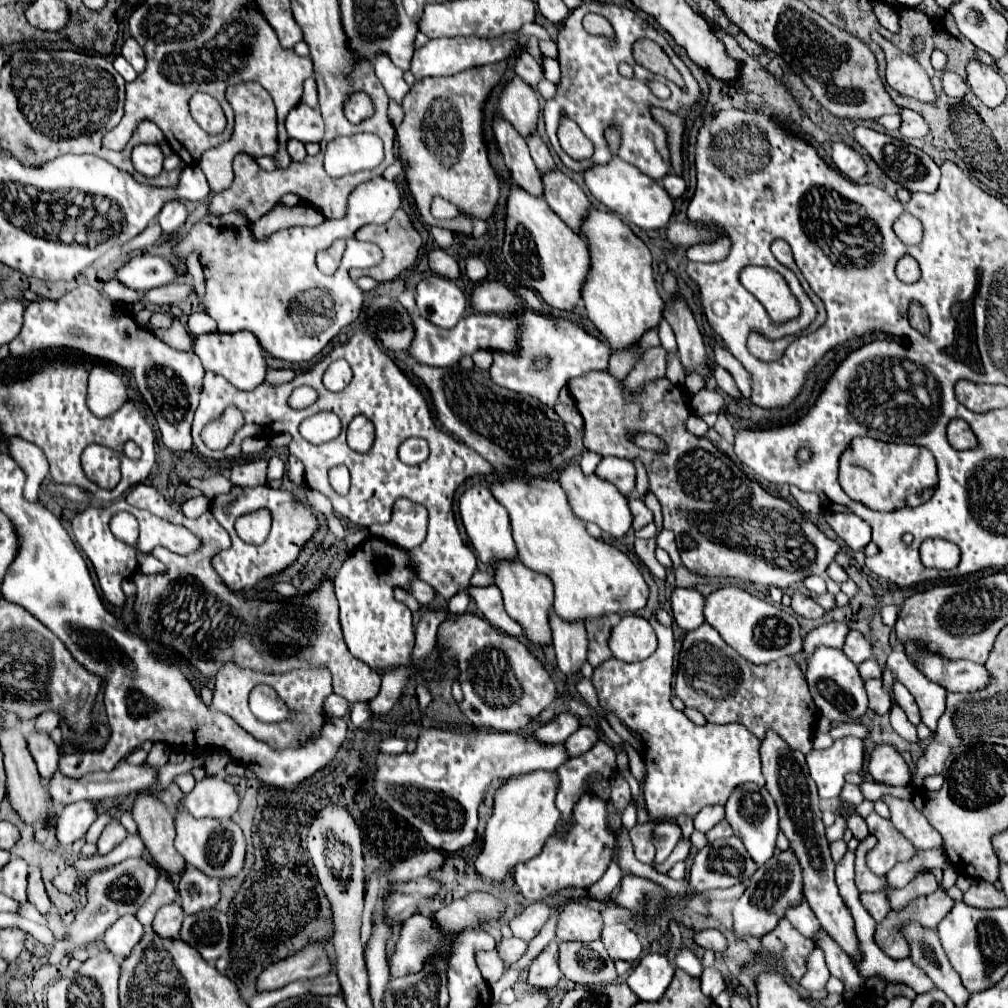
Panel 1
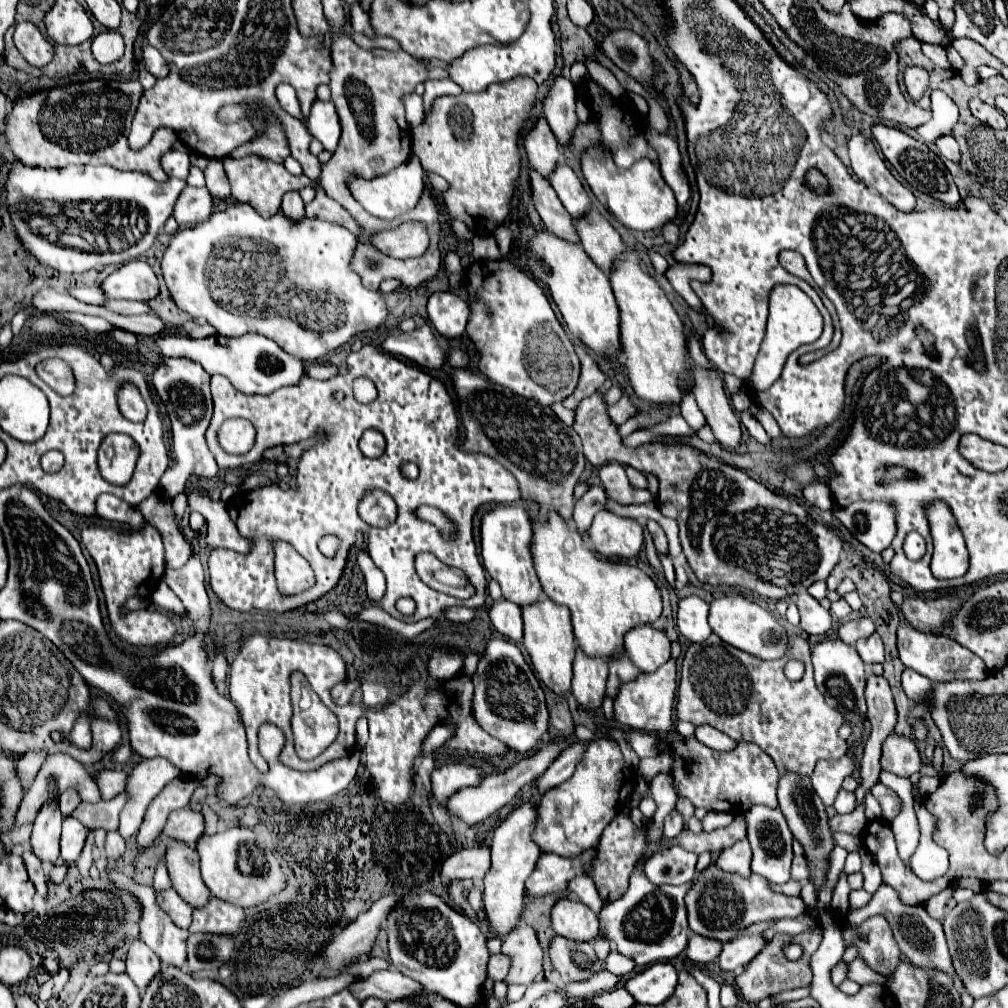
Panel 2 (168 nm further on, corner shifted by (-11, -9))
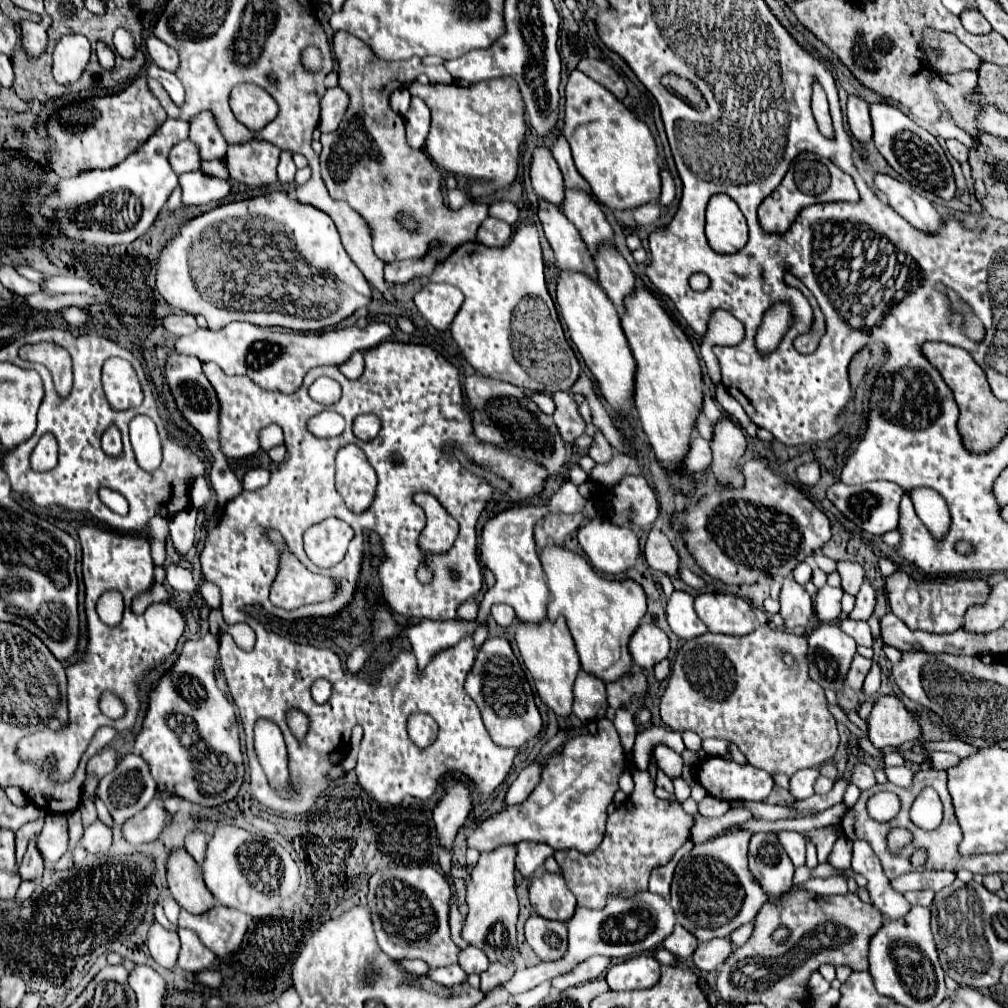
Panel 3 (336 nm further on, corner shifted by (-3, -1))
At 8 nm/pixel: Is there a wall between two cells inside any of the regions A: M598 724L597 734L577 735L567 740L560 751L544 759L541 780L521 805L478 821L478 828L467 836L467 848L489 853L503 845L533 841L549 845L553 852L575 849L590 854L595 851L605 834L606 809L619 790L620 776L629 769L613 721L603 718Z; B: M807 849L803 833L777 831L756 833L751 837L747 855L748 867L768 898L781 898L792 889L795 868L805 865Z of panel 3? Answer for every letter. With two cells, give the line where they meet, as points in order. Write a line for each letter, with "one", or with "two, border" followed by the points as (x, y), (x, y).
A: one
B: two, border (775, 833), (775, 837), (795, 867)

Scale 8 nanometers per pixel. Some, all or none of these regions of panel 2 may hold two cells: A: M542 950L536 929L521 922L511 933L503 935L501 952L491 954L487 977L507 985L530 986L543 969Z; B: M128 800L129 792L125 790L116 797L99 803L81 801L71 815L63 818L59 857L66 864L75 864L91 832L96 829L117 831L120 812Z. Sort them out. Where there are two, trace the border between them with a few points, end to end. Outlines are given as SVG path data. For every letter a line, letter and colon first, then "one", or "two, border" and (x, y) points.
A: two, border (501, 952), (510, 960), (509, 970), (503, 980)
B: two, border (68, 816), (76, 818), (91, 831)

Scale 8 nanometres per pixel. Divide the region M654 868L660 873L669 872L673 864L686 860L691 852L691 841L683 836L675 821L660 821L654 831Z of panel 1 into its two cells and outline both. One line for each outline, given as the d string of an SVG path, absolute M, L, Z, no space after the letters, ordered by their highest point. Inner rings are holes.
M666 820L658 823L654 831L656 853L652 865L661 865L667 861L681 834L681 828L675 821Z
M683 834L680 835L679 841L671 855L668 856L667 861L661 865L654 865L654 868L660 873L667 873L669 872L670 868L674 866L673 864L677 863L678 861L686 860L687 856L689 856L689 852L691 852L691 841L689 838L685 838Z

